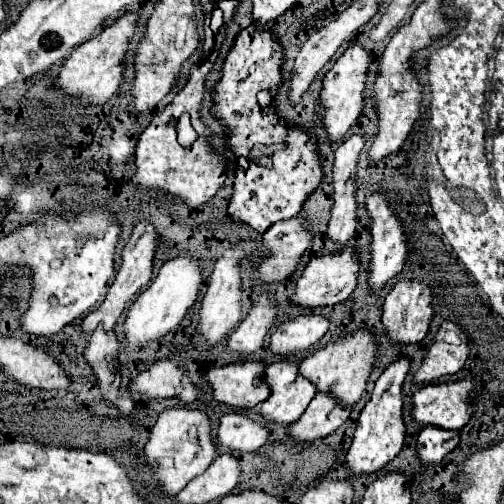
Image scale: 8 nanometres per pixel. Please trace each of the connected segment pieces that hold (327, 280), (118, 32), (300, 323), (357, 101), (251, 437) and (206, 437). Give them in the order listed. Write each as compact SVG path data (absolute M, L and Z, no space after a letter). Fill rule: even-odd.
M342 247L340 251L324 257L314 257L308 267L304 269L304 275L296 281L296 291L294 291L294 301L302 307L316 309L316 307L328 307L342 303L350 297L350 293L358 285L358 273L360 273L360 257L358 249L354 247Z
M130 11L116 19L110 27L106 27L98 37L82 43L68 61L62 65L62 71L56 79L56 87L72 97L78 97L80 105L102 105L106 103L124 81L124 57L128 45L132 43L134 31L138 25L138 13Z
M318 313L298 315L286 323L282 323L276 333L272 335L270 349L274 353L286 355L286 353L298 353L312 349L328 331L330 321Z
M352 43L324 77L324 87L320 93L322 101L318 105L318 111L324 117L324 129L334 141L340 141L348 133L348 129L356 123L356 119L364 109L364 89L370 63L372 63L370 53L362 45Z
M226 413L220 419L216 441L234 453L244 453L260 449L268 441L268 435L268 427L252 421L244 413Z
M170 407L164 409L152 429L152 435L146 443L146 457L150 461L150 465L154 467L154 473L158 477L158 483L162 487L164 493L168 495L176 495L178 491L182 491L188 481L192 481L196 475L204 473L208 469L208 465L214 461L216 457L216 443L214 437L210 435L210 419L206 413L198 411L198 409L190 409L190 407ZM190 425L198 425L198 435L200 435L200 445L192 445L188 441L188 427Z

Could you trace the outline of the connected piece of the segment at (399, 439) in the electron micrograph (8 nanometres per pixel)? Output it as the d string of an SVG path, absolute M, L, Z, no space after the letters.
M400 357L378 377L376 387L372 391L372 399L366 403L366 407L362 409L362 413L358 417L354 441L352 441L352 447L346 457L350 469L356 475L378 471L400 453L400 449L404 445L404 437L406 437L406 425L402 419L402 407L404 407L402 385L406 381L408 371L410 371L410 359Z

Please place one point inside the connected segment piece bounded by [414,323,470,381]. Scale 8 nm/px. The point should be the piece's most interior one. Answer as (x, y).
(443, 358)

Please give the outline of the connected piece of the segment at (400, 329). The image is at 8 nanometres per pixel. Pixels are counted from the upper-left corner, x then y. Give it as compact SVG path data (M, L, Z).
M400 279L394 285L394 289L386 295L382 323L384 323L386 333L390 335L392 341L400 341L400 343L418 343L418 341L422 341L428 335L432 317L434 317L432 291L424 281Z

